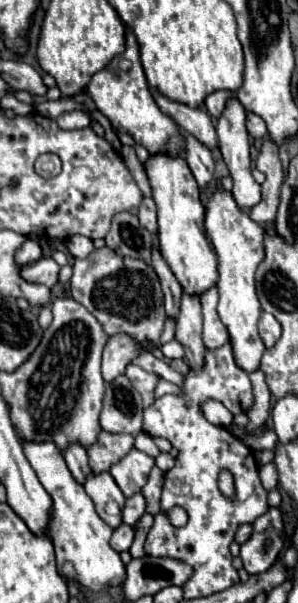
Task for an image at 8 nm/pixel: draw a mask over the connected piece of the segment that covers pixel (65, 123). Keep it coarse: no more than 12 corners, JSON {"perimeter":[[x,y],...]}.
{"perimeter":[[71,111],[57,117],[63,129],[85,129],[91,119],[85,111]]}

